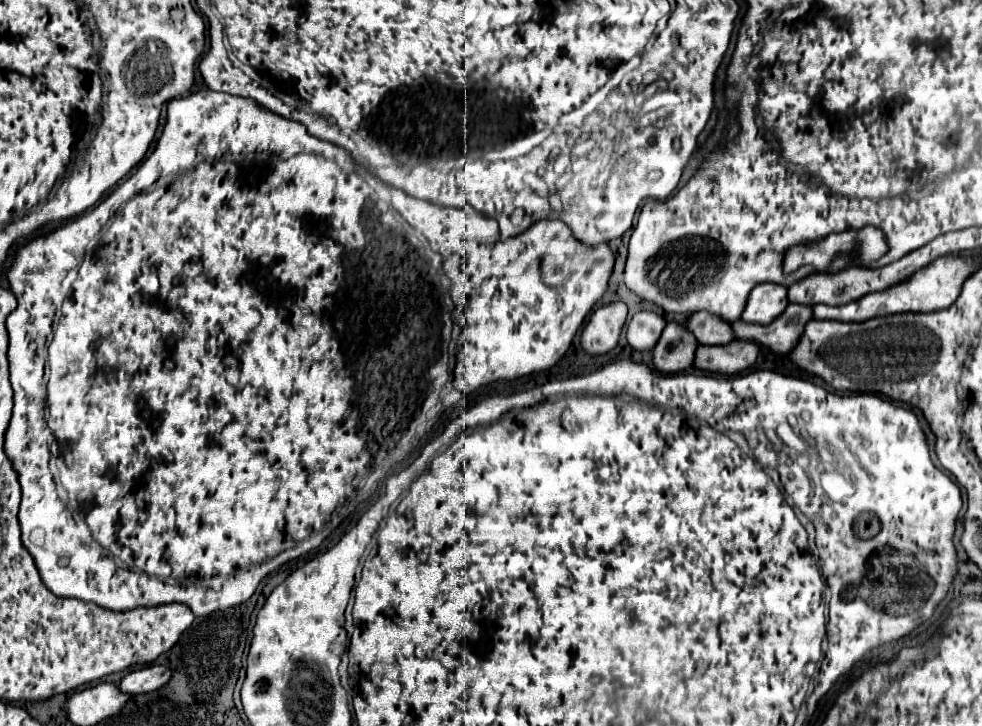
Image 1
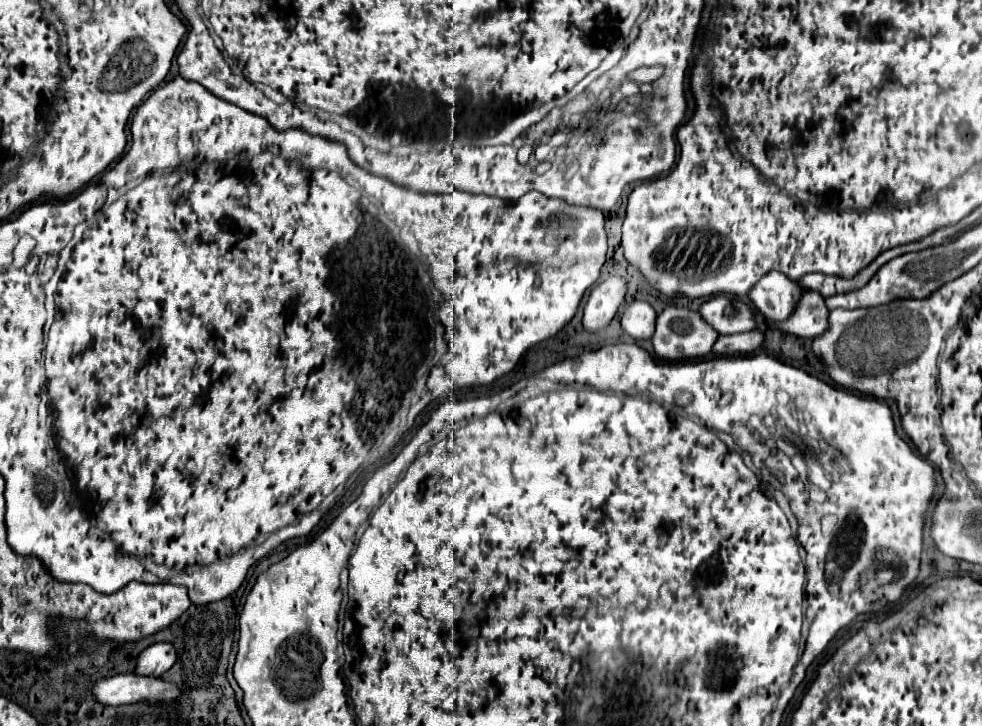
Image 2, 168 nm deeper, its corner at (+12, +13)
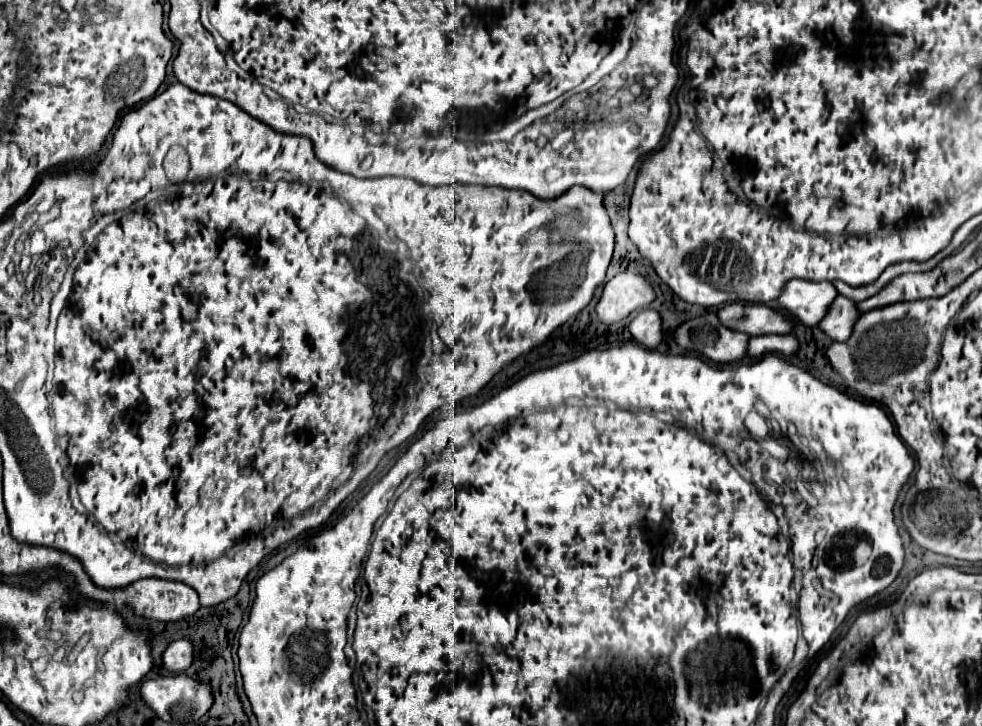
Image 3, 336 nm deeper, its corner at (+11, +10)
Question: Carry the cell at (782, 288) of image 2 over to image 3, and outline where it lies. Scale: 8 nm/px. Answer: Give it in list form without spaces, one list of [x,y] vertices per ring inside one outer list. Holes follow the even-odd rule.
[[[789,281],[789,285],[785,285],[785,293],[781,293],[777,301],[799,323],[815,327],[823,321],[829,305],[835,301],[837,295],[837,289],[825,281]]]

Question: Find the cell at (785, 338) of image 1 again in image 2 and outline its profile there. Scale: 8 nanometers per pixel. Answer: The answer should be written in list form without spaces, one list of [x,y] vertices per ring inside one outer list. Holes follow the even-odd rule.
[[[808,290],[802,292],[790,318],[774,322],[776,330],[794,334],[798,338],[814,338],[816,334],[822,334],[826,326],[828,326],[828,308],[824,306],[824,298]]]

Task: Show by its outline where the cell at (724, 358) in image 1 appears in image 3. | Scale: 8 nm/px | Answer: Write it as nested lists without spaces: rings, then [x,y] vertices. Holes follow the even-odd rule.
[[[761,335],[749,343],[749,357],[763,357],[767,353],[793,355],[799,351],[799,339],[795,335]]]

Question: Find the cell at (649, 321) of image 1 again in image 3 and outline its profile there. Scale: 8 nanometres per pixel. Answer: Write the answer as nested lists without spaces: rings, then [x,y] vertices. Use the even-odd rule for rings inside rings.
[[[643,309],[635,315],[635,319],[629,323],[631,335],[645,345],[647,349],[655,349],[663,341],[663,325],[661,317],[653,309]]]

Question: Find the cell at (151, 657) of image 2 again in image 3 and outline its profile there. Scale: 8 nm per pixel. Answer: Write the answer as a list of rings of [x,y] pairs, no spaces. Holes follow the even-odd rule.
[[[179,639],[179,641],[173,641],[167,651],[163,653],[163,665],[169,669],[169,671],[175,671],[175,673],[181,673],[185,671],[191,663],[193,663],[193,643],[189,639]]]

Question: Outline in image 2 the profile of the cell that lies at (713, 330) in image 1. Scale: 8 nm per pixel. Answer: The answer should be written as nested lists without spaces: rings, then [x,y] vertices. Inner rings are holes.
[[[714,296],[700,306],[700,316],[718,334],[736,334],[744,330],[754,330],[754,314],[744,300],[734,300],[728,296]]]

